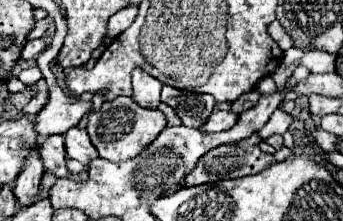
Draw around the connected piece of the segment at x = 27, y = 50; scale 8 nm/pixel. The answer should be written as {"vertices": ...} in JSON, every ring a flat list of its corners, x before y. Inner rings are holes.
{"vertices":[[44,39,28,41,28,43,26,43,26,47,24,47,24,51,22,51,22,59,36,59,44,49,46,49]]}

